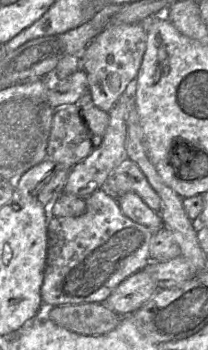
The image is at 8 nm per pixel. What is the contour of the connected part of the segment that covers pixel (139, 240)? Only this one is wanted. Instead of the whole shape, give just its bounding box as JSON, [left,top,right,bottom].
[41,190,154,307]

